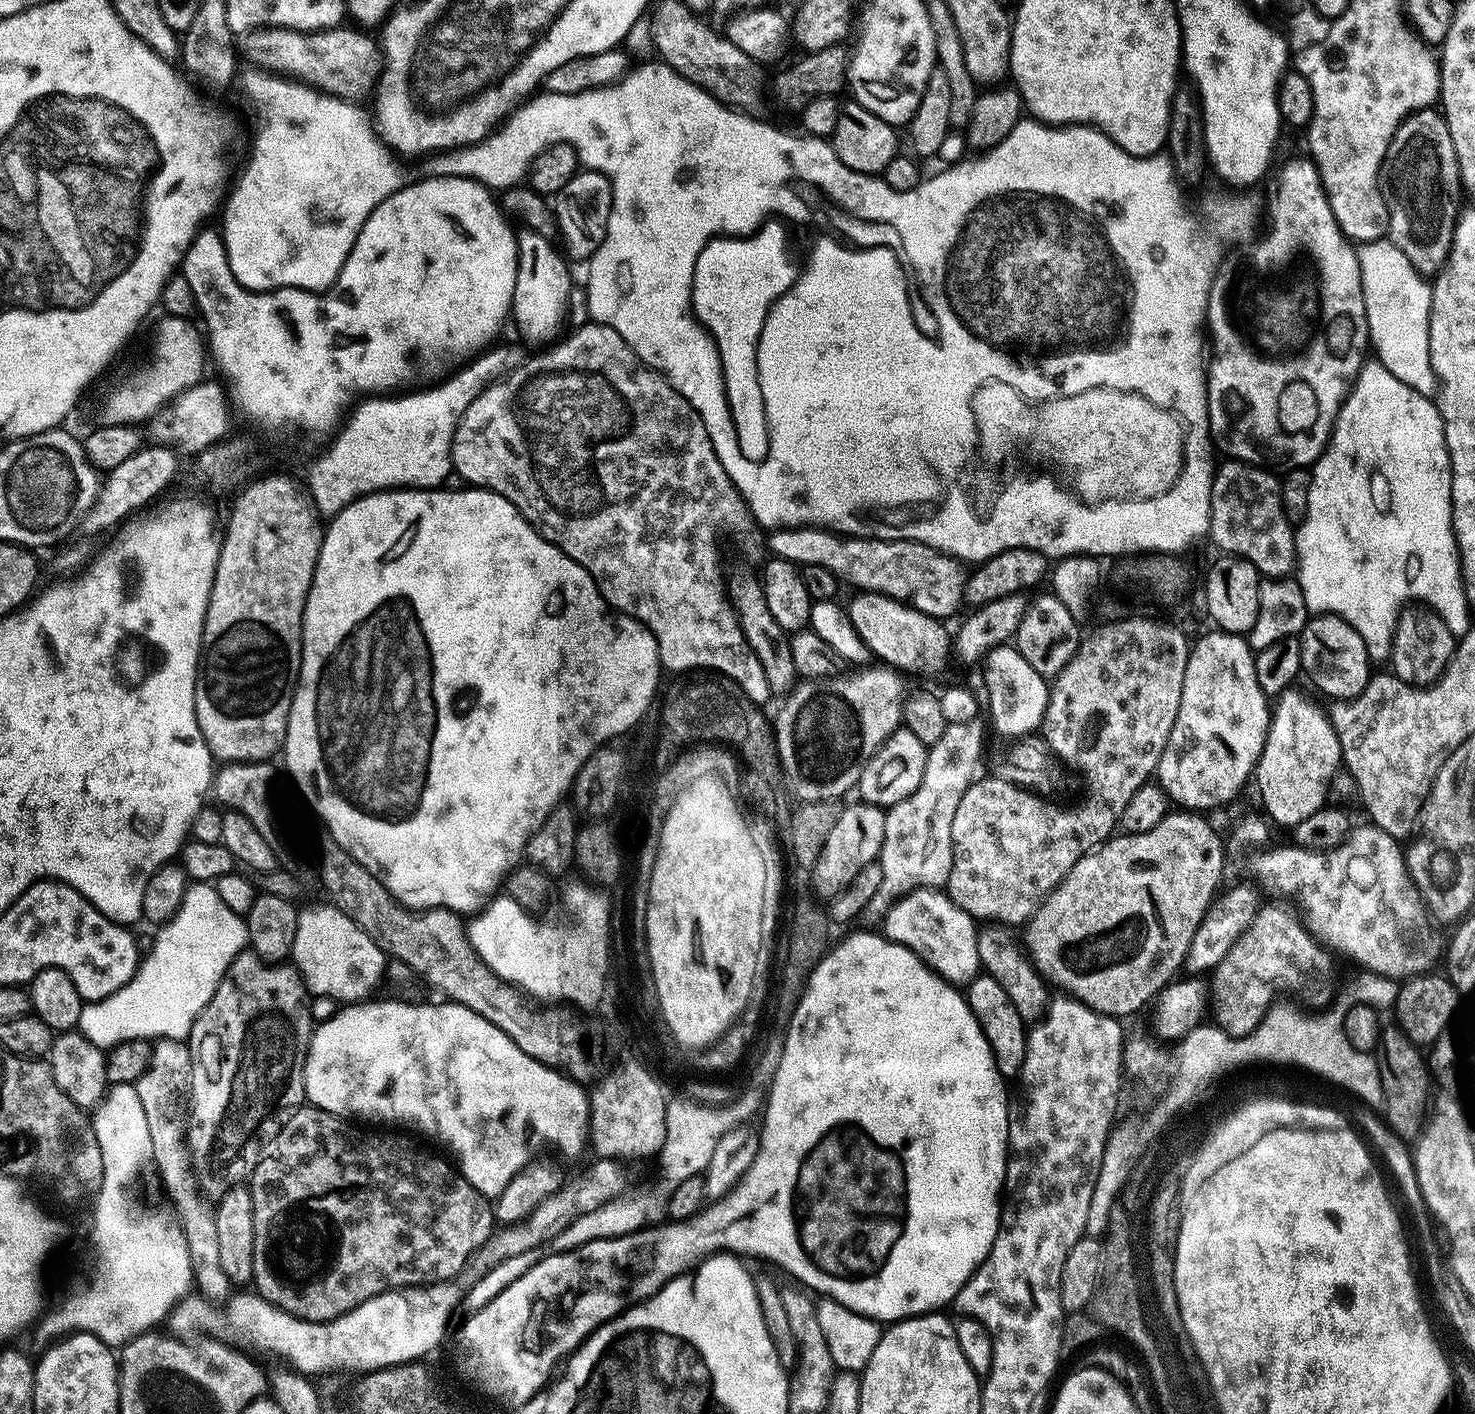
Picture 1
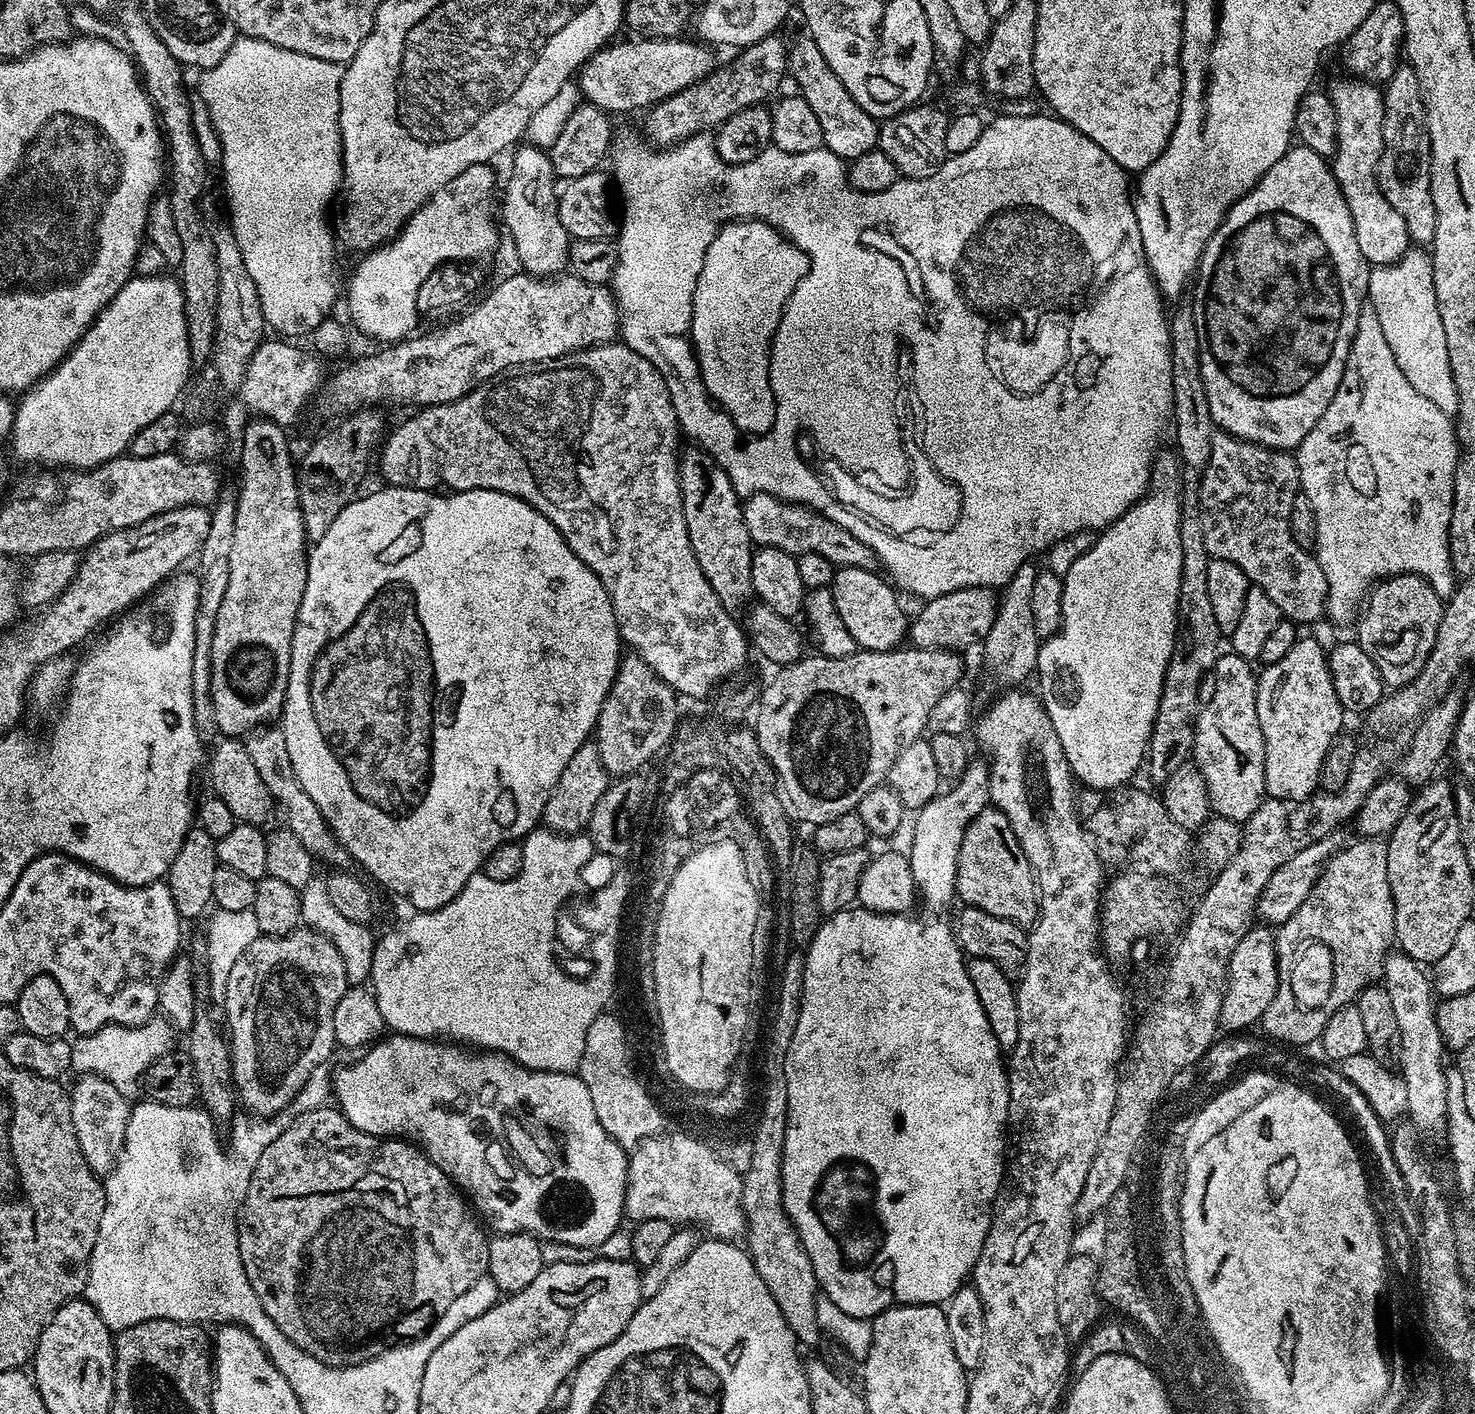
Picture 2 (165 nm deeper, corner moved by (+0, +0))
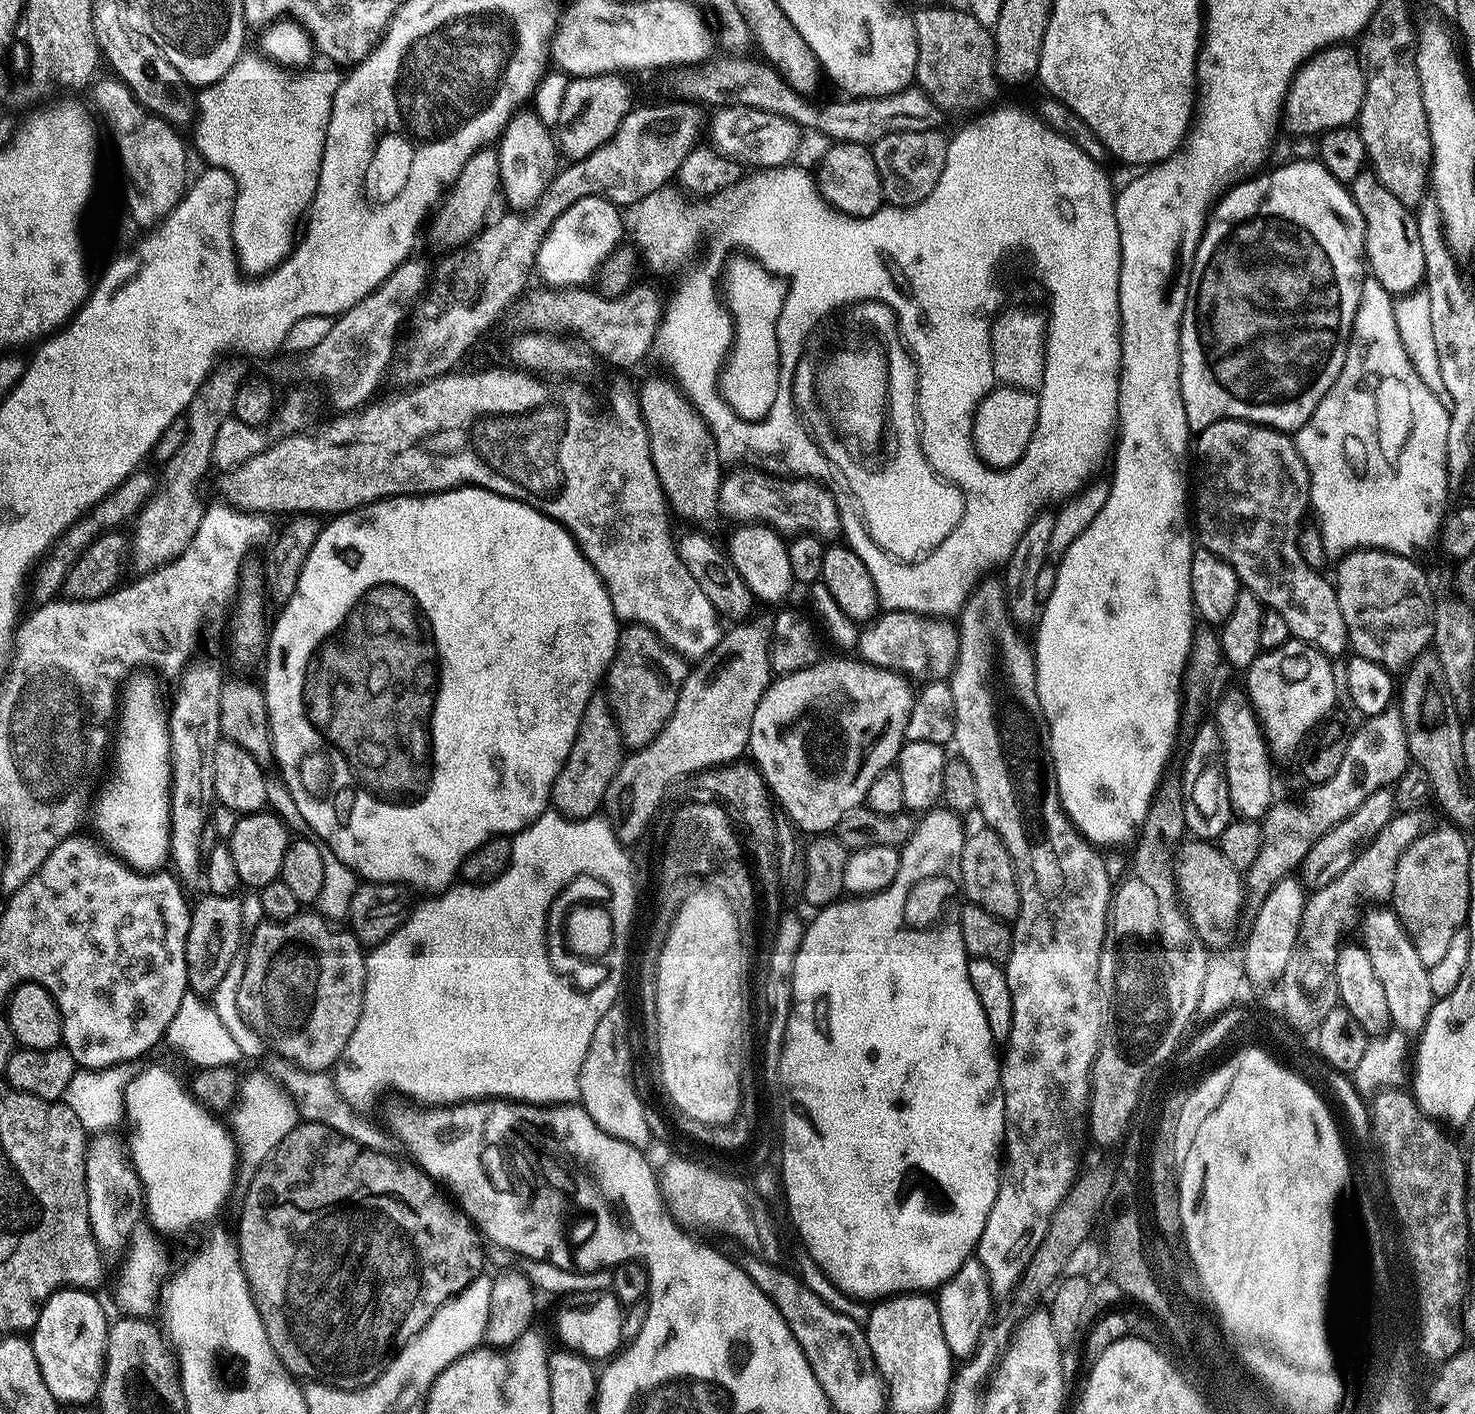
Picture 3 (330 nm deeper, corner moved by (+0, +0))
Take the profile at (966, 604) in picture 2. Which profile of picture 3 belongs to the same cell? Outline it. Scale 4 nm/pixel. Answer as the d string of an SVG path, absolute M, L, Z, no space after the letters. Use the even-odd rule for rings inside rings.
M885 611L877 615L861 631L858 645L859 659L865 664L871 664L887 672L895 672L905 678L913 676L914 679L920 680L919 682L948 680L952 668L956 665L960 641L957 625L948 623L952 622L918 612Z

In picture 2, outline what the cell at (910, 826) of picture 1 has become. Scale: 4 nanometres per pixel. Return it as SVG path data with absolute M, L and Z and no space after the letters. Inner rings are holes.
M1029 562L1021 566L1015 574L1010 578L1010 582L1004 585L1002 595L999 597L996 608L996 617L994 618L994 626L990 626L990 634L986 634L986 638L982 641L982 649L984 648L984 664L988 667L988 677L985 678L984 684L988 688L1000 688L996 690L1012 690L1020 684L1029 675L1035 673L1036 663L1038 662L1038 654L1040 653L1041 638L1034 630L1034 613L1030 607L1030 594L1034 587L1034 578L1038 571L1037 565Z

